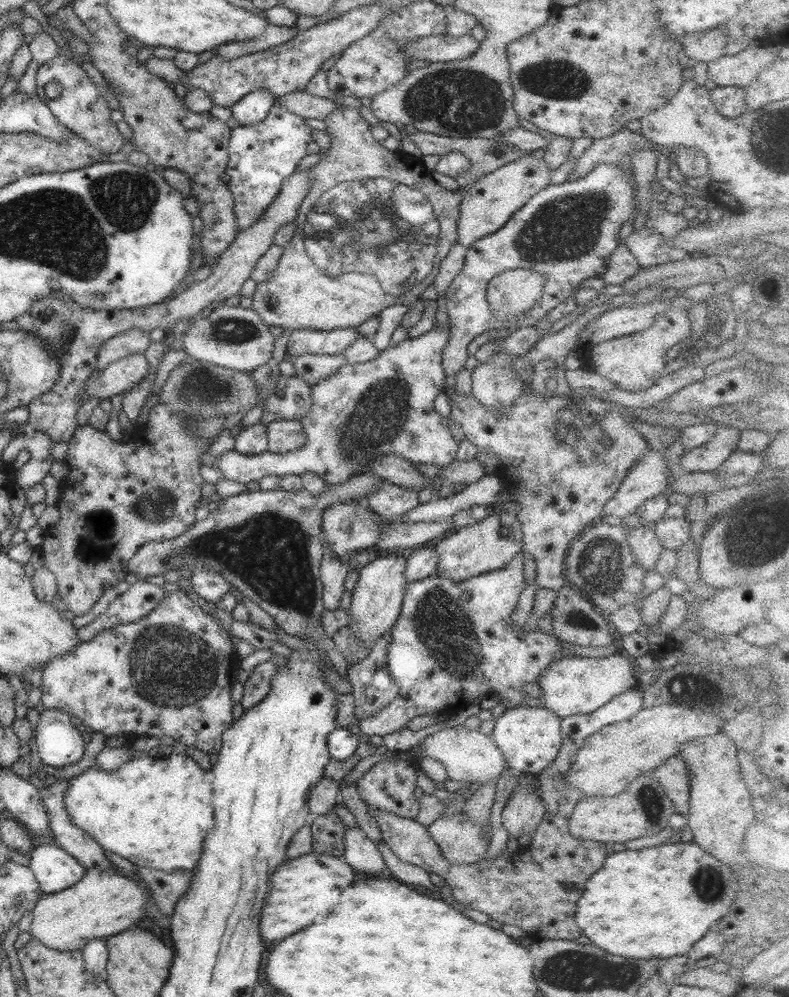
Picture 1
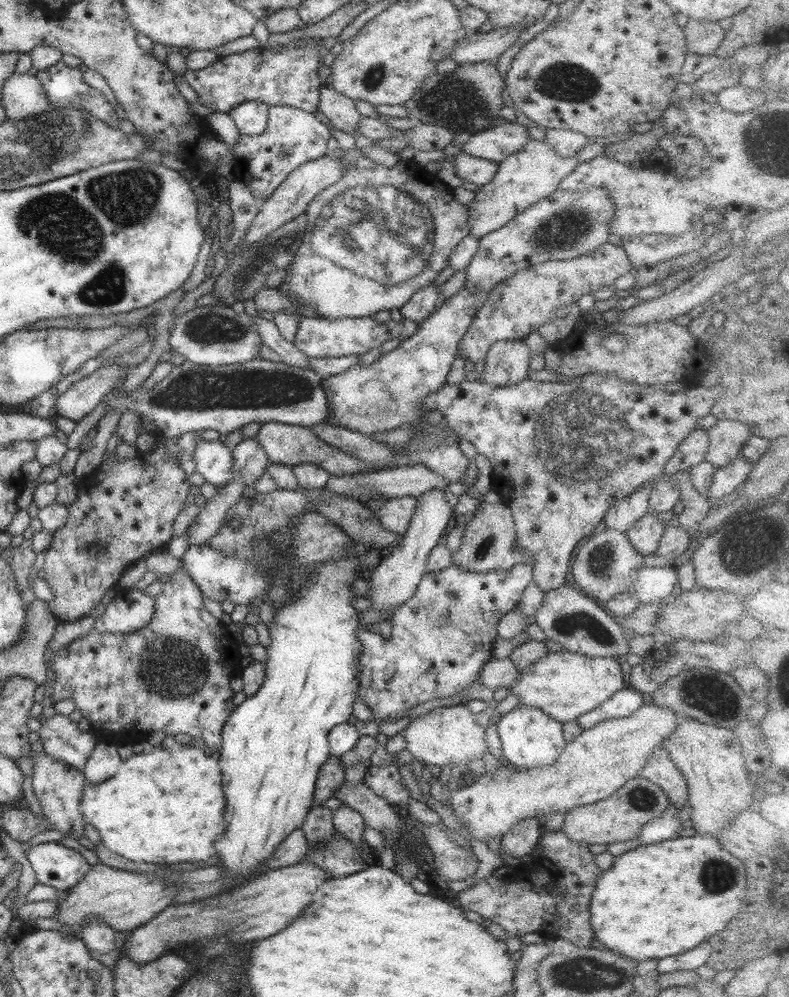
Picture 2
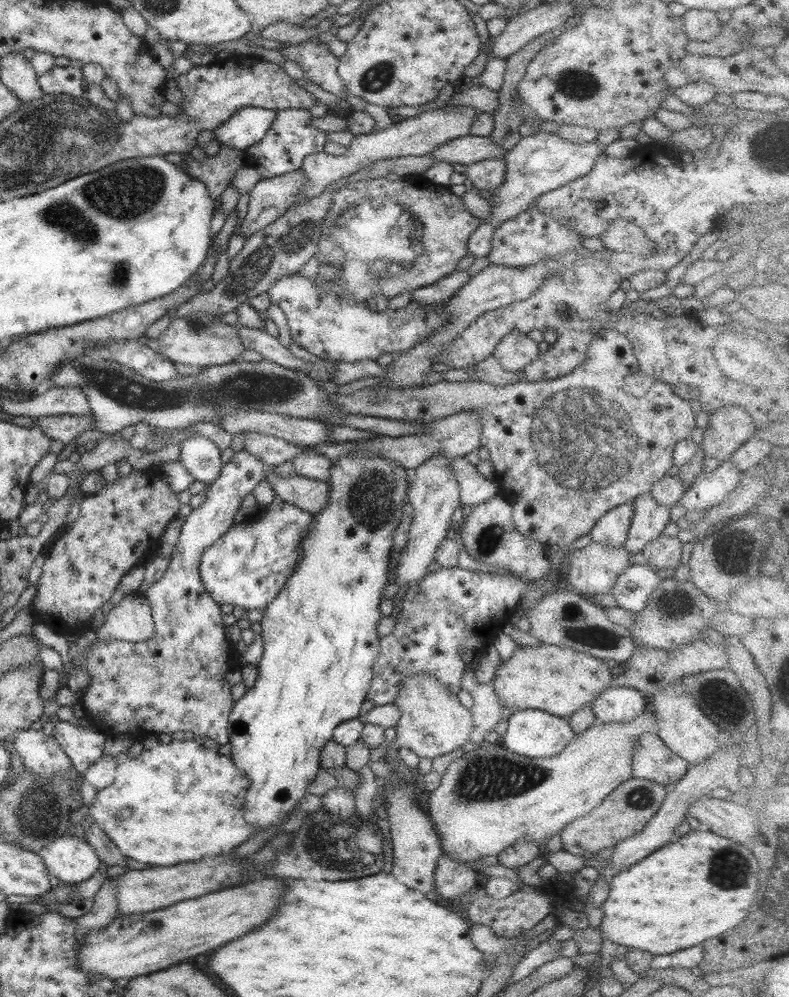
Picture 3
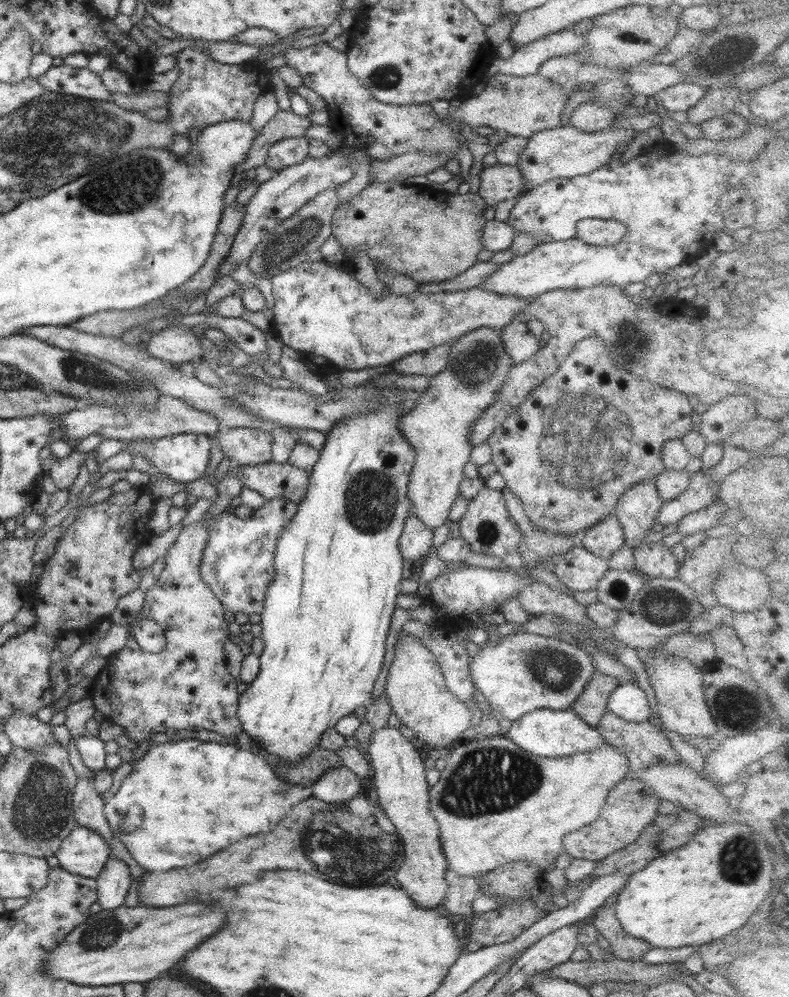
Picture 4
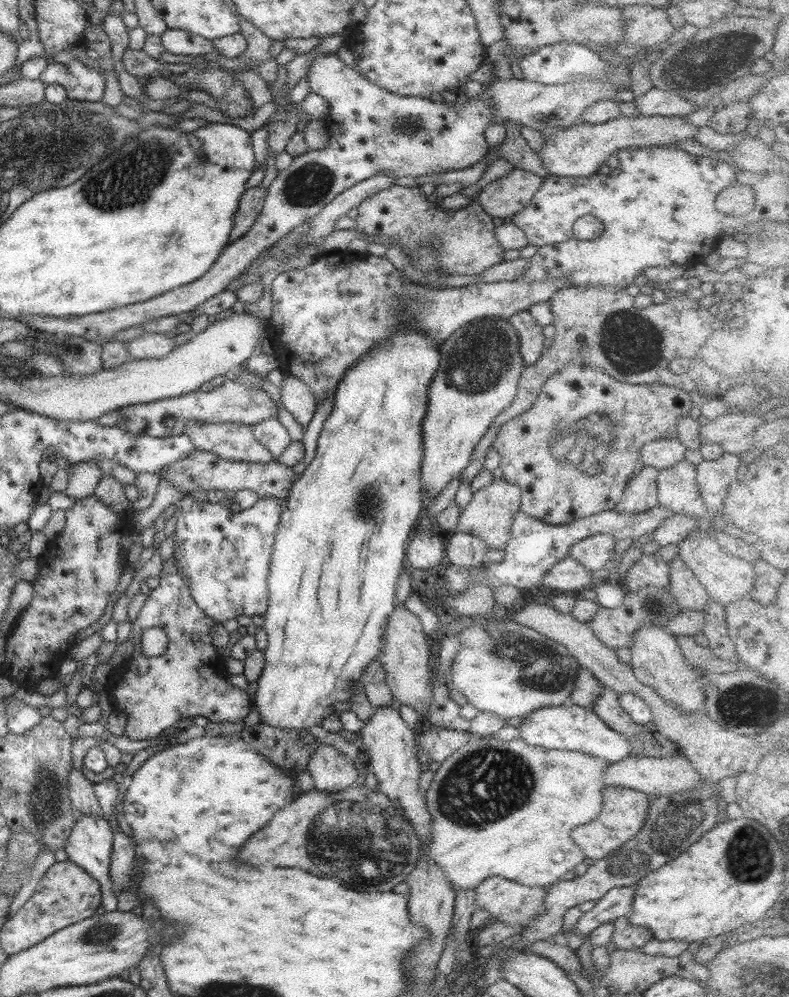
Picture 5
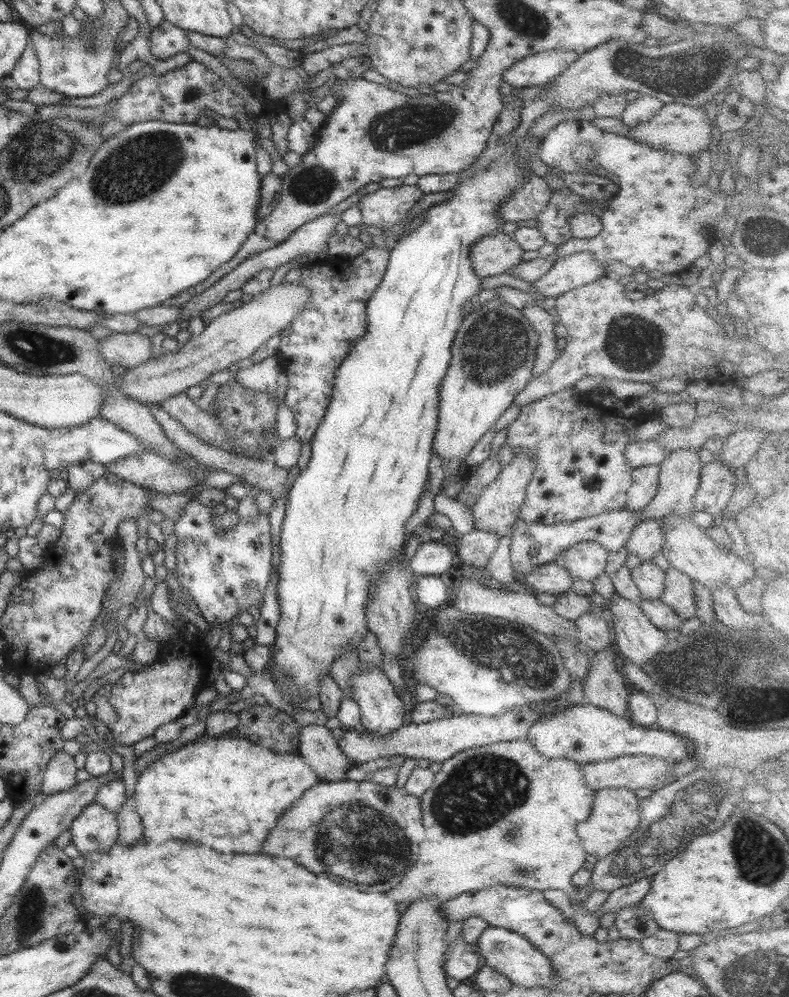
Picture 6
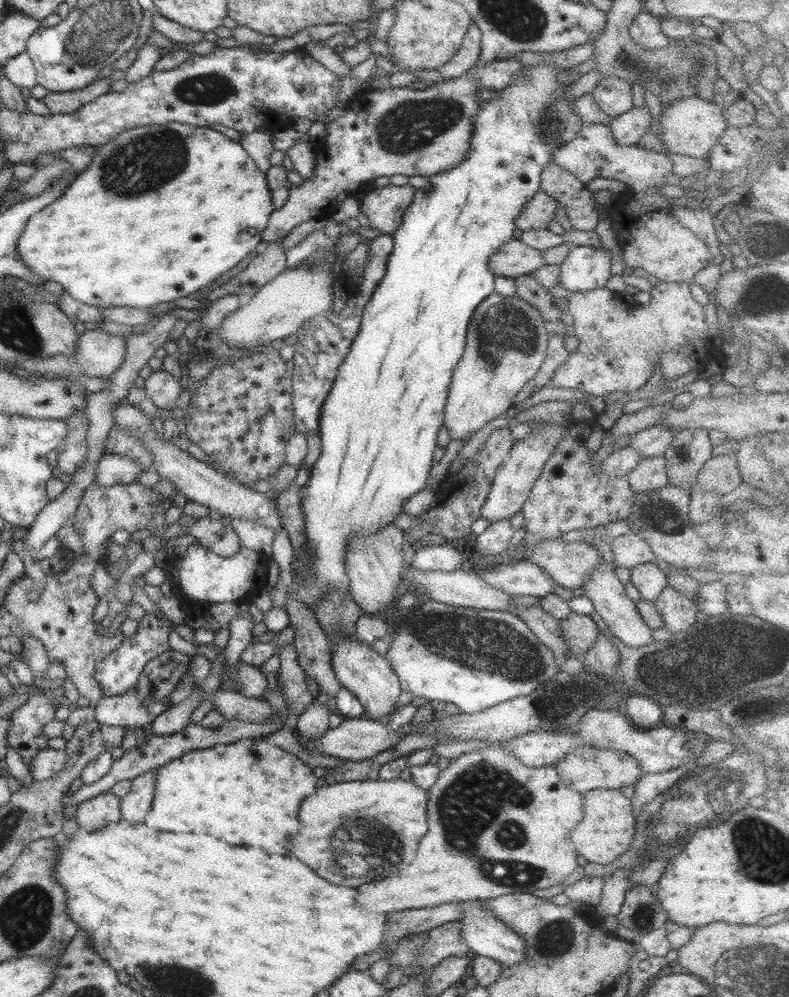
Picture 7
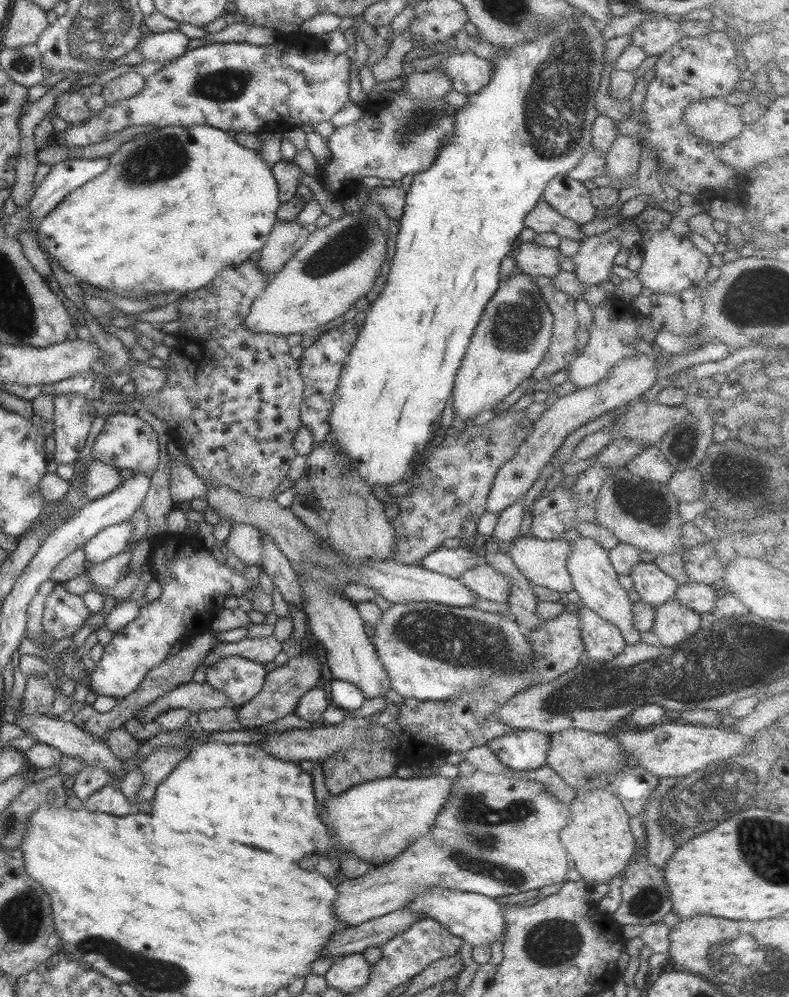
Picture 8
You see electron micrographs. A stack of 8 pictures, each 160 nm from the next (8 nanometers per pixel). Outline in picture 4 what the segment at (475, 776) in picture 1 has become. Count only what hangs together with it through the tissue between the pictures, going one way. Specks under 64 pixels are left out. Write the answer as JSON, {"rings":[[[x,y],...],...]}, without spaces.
{"rings":[[[399,634],[394,662],[388,670],[385,694],[389,698],[393,714],[430,749],[455,746],[472,728],[469,707],[447,689],[436,658],[418,637]]]}

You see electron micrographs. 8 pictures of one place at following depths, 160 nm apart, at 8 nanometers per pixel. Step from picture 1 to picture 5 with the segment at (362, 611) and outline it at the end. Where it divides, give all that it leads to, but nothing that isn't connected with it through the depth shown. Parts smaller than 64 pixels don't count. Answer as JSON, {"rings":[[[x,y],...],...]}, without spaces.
{"rings":[[[484,317],[483,319],[467,322],[460,326],[458,330],[455,330],[440,346],[440,366],[428,388],[428,409],[426,409],[426,416],[424,416],[424,423],[422,423],[424,453],[421,467],[421,481],[423,482],[424,497],[430,497],[431,502],[433,502],[434,497],[446,486],[446,484],[448,484],[448,482],[450,482],[450,480],[452,480],[452,478],[459,476],[462,470],[468,466],[472,454],[476,451],[476,446],[480,443],[480,440],[482,440],[486,432],[488,432],[490,426],[492,426],[492,422],[498,417],[500,412],[503,412],[504,409],[514,401],[516,393],[518,393],[519,381],[521,380],[522,373],[524,373],[524,368],[526,367],[520,352],[520,347],[520,335],[518,334],[517,328],[509,321],[509,318],[500,317]]]}

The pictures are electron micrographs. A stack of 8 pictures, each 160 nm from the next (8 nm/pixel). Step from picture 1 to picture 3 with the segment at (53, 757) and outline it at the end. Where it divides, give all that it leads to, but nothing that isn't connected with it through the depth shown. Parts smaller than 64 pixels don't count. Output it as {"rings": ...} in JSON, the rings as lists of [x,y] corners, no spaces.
{"rings":[[[57,719],[52,735],[80,774],[85,773],[93,762],[103,757],[104,745],[107,743],[102,730],[84,729],[82,726]]]}

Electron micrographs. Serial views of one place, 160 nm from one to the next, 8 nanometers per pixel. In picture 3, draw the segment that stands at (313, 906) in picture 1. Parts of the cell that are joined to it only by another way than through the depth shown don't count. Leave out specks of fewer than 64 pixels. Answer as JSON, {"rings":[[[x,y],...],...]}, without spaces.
{"rings":[[[272,878],[248,881],[238,888],[228,888],[174,906],[114,918],[106,930],[96,930],[80,942],[77,966],[86,974],[100,974],[110,980],[138,978],[164,970],[187,958],[214,950],[248,930],[264,924],[280,902],[284,882]]]}

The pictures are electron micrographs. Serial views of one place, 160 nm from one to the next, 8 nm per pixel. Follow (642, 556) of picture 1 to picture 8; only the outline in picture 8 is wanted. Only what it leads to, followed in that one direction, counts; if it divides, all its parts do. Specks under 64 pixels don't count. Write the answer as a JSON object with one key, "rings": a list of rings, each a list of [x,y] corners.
{"rings":[[[646,446],[643,452],[627,463],[626,468],[632,474],[662,484],[667,484],[675,471],[674,466],[668,463],[659,450],[659,446]]]}

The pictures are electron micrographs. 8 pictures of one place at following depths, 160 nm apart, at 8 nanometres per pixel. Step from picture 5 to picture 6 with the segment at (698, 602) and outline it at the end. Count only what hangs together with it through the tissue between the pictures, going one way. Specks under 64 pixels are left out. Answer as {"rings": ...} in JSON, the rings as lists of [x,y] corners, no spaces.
{"rings":[[[670,566],[665,574],[665,589],[660,595],[660,600],[686,621],[697,616],[696,603],[694,602],[694,585],[687,574]]]}

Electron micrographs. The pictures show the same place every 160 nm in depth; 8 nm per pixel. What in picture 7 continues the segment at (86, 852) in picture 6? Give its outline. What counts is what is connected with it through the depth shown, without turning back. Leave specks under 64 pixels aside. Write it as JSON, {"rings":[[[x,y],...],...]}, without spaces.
{"rings":[[[111,790],[81,802],[76,811],[77,823],[88,830],[98,830],[121,820],[121,798]]]}

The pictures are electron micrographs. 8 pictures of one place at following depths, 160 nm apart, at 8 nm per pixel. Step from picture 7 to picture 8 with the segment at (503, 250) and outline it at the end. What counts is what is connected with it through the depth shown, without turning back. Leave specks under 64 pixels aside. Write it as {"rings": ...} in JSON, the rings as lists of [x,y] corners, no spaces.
{"rings":[[[523,242],[518,245],[518,249],[516,252],[516,268],[520,269],[522,272],[526,274],[530,274],[533,277],[548,277],[554,278],[561,271],[560,262],[558,259],[560,258],[561,251],[558,248],[545,247],[539,244],[530,242]]]}

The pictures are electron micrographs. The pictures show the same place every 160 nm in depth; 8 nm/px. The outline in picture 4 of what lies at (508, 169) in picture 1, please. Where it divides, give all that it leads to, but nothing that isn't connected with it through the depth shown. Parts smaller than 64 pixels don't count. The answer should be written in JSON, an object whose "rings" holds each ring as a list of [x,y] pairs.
{"rings":[[[572,125],[560,126],[554,129],[542,130],[529,138],[519,160],[520,174],[524,178],[527,188],[525,192],[535,186],[544,184],[557,178],[574,178],[575,176],[590,174],[604,166],[617,154],[616,148],[620,144],[628,144],[636,136],[634,129],[610,127],[598,132],[584,132]]]}

